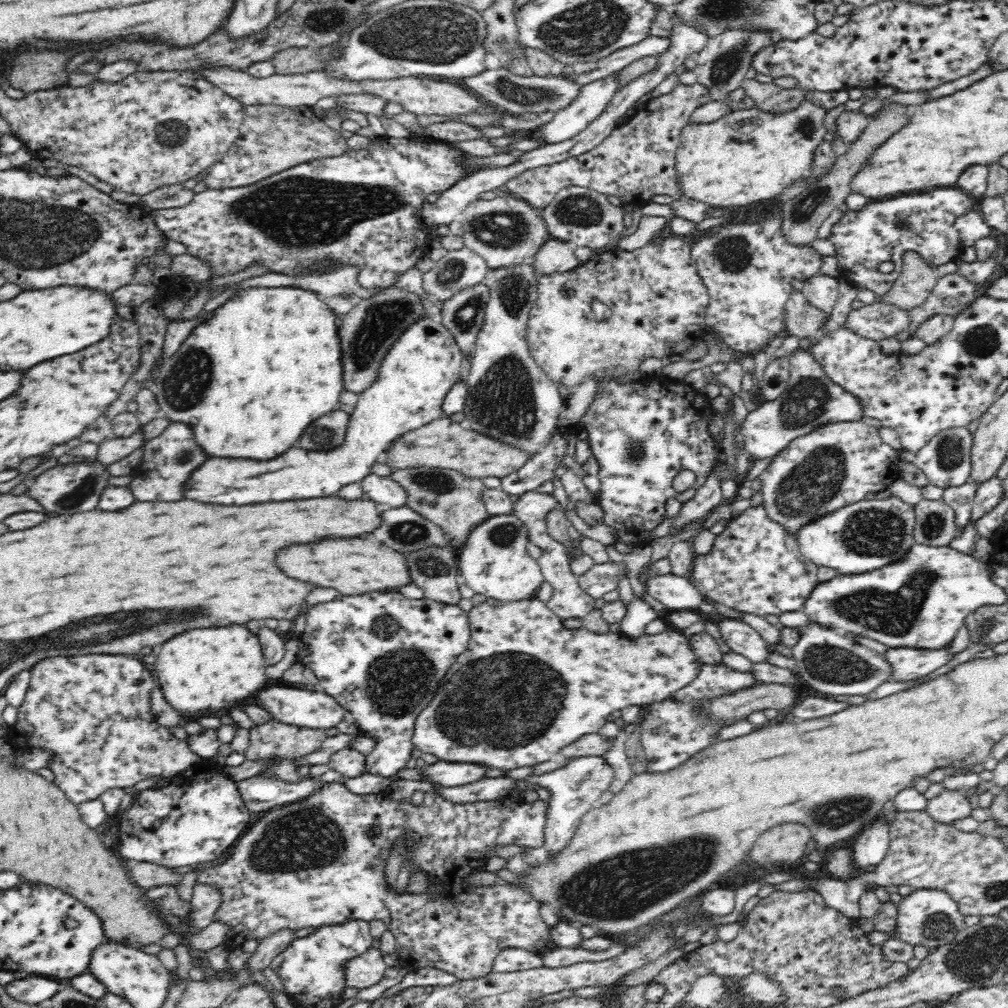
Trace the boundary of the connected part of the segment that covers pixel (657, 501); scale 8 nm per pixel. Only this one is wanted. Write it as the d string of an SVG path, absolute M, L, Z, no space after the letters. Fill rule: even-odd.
M662 376L640 379L624 386L618 385L616 381L599 383L599 391L582 417L581 426L584 425L588 431L587 440L599 464L597 476L601 487L598 502L605 512L604 522L614 529L617 540L638 546L649 544L652 530L665 519L666 500L675 498L678 503L686 502L704 484L712 471L714 460L719 456L718 445L708 431L714 414L710 400L698 390L682 382L668 381ZM682 470L691 470L696 478L691 487L677 492L672 487L672 480Z

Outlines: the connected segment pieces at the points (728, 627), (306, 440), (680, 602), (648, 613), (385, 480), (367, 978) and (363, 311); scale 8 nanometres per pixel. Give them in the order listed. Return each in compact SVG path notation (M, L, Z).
M726 618L717 623L722 641L732 652L738 653L752 663L765 662L769 656L767 643L761 635L740 619Z
M340 409L333 410L326 416L320 416L300 436L298 446L306 448L306 450L316 450L316 452L326 452L326 450L338 448L344 442L349 418L350 415Z
M674 573L648 576L644 581L644 590L664 604L666 612L684 609L698 611L698 606L704 602L701 592L686 576Z
M643 599L635 600L627 606L625 617L619 622L622 635L632 640L647 633L647 629L660 617Z
M370 473L366 480L362 480L362 488L378 504L388 504L390 508L407 506L408 493L392 477Z
M369 948L344 962L344 988L368 988L378 984L386 972L387 964L384 962L382 951Z
M396 286L362 299L345 314L344 319L338 321L345 390L357 394L364 392L376 380L382 359L394 341L425 315L420 295Z

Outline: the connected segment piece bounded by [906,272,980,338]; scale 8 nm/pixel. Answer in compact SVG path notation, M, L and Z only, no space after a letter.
M955 272L943 277L937 281L936 288L928 298L920 306L909 311L910 324L906 331L909 332L910 338L915 337L917 328L926 319L936 315L955 317L979 296L980 286L970 284L966 278Z

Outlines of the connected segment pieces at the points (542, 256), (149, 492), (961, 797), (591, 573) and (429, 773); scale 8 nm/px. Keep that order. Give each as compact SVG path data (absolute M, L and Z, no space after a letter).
M551 238L545 242L532 258L536 273L552 274L553 272L566 272L582 264L574 255L575 247L566 241Z
M171 423L160 436L146 440L143 446L142 462L136 466L131 484L120 482L124 486L130 486L132 494L140 502L176 502L184 498L184 484L192 472L202 466L202 462L208 458L204 450L194 442L194 434L190 425L185 423Z
M944 788L938 796L930 798L925 811L938 822L951 824L954 820L962 820L972 814L972 804L969 795L966 794L969 788L958 788L950 790Z
M608 561L594 564L578 577L580 586L594 599L600 599L606 592L616 589L622 578L628 577L628 567L624 561Z
M437 761L424 770L418 769L420 781L440 785L442 787L464 786L476 782L485 776L486 768L476 764L461 764Z

